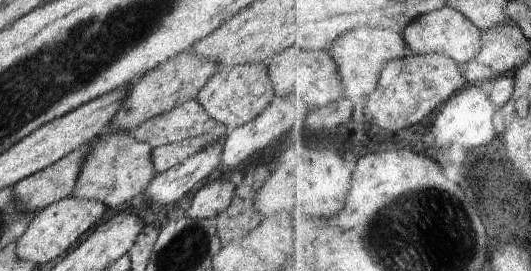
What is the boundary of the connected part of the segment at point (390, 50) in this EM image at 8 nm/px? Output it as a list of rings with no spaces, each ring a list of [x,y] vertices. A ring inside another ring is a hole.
[[[362,27],[354,29],[354,33],[346,33],[338,45],[330,51],[338,57],[338,65],[342,65],[342,81],[346,85],[348,97],[364,97],[374,93],[376,85],[380,83],[380,71],[388,65],[388,61],[404,57],[406,53],[406,41],[404,37],[394,29],[372,29]]]

